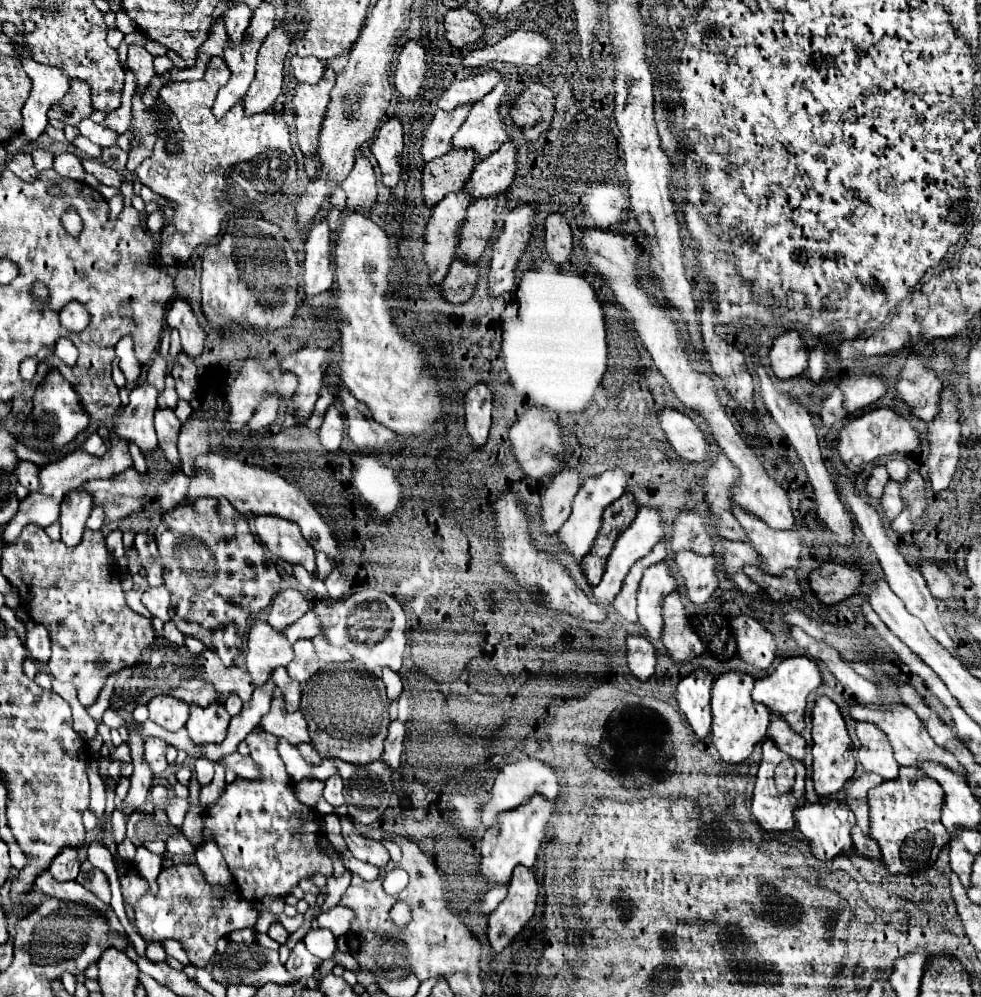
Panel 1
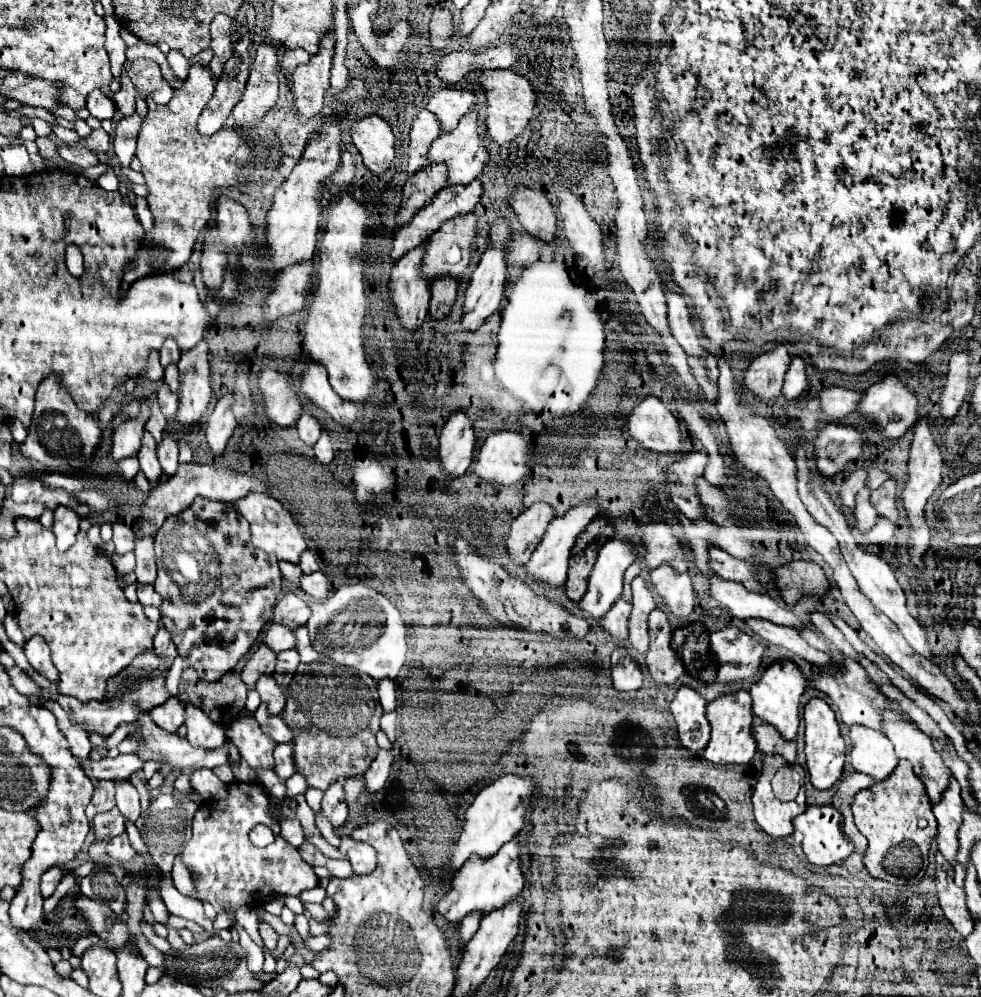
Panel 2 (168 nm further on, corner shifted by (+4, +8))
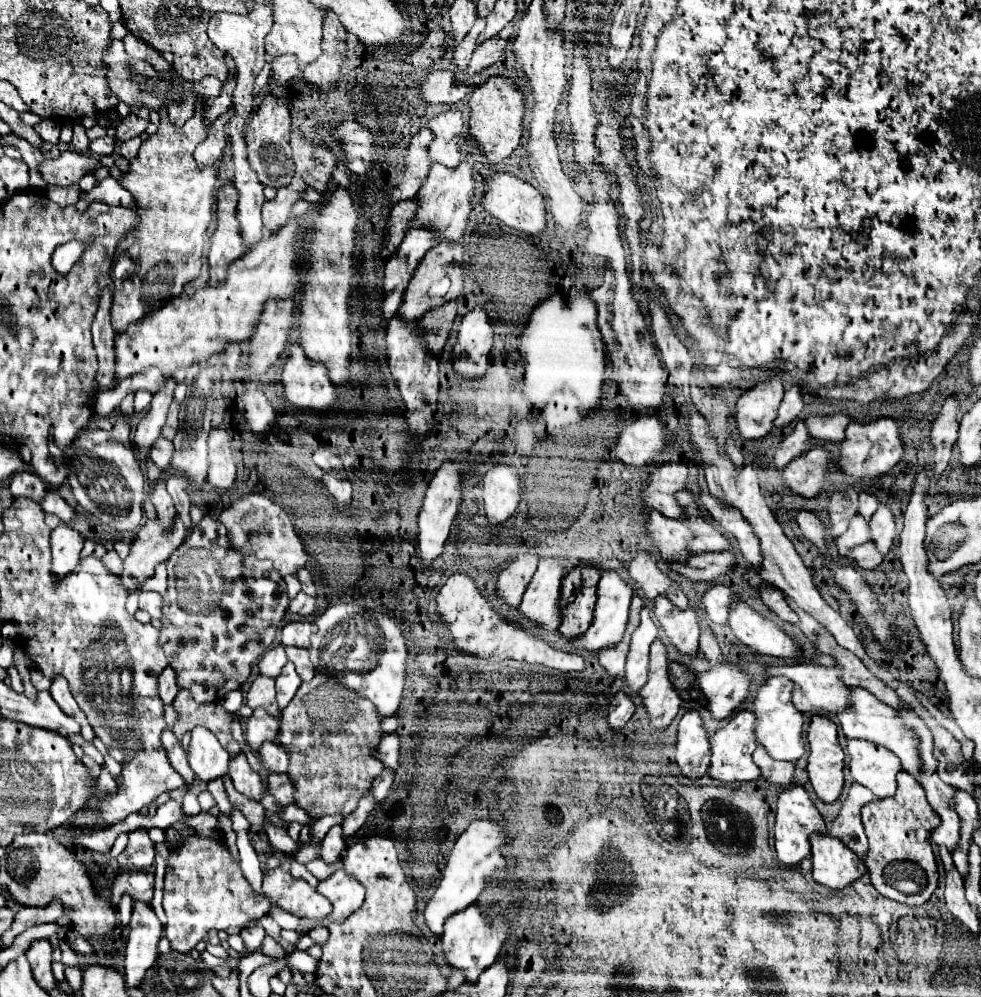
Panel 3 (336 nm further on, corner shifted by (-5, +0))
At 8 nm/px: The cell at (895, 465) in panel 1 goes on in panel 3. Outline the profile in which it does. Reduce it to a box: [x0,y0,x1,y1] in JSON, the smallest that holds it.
[858,493,878,519]

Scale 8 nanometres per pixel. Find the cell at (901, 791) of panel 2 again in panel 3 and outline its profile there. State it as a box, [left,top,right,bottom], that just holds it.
[861,771,940,907]

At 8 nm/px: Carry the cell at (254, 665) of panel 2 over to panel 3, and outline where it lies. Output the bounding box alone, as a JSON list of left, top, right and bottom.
[246,677,276,709]

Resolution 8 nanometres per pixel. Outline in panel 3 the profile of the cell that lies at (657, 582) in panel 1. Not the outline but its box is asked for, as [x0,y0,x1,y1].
[626,607,658,695]

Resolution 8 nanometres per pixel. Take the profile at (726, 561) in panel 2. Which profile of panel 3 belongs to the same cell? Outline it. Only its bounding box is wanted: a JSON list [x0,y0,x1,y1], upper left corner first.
[668,551,734,581]

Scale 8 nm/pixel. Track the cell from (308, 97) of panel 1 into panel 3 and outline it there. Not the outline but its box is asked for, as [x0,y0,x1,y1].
[304,11,346,91]

